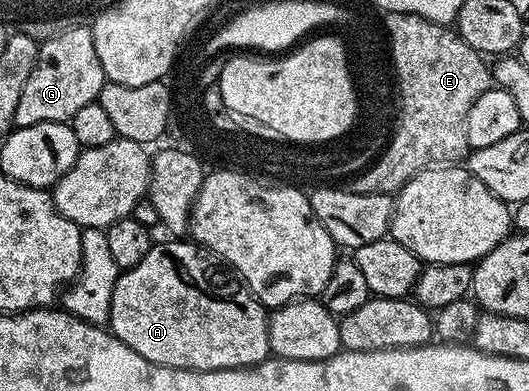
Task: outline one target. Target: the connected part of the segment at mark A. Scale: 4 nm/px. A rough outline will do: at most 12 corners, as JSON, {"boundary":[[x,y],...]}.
{"boundary":[[190,239],[112,287],[109,330],[192,371],[271,356],[268,310]]}

